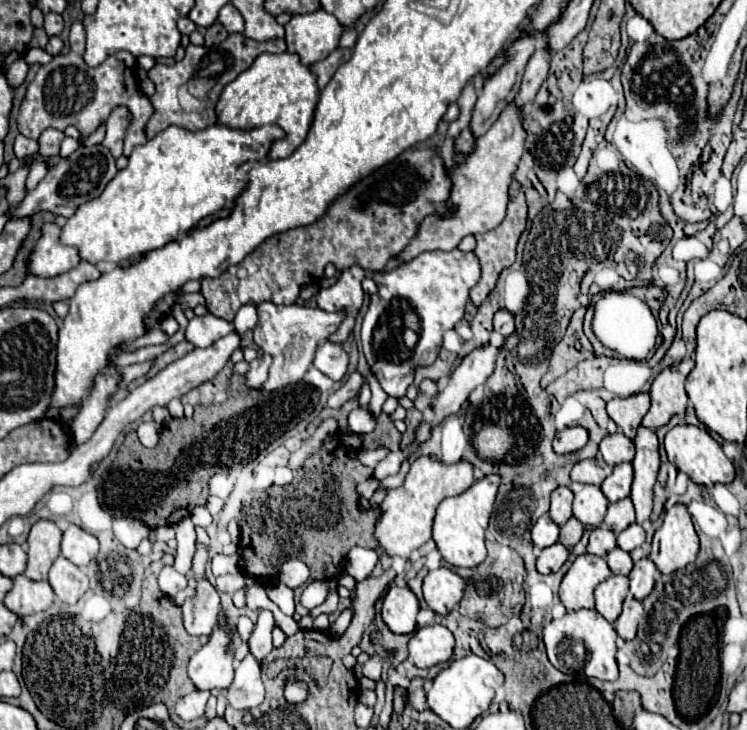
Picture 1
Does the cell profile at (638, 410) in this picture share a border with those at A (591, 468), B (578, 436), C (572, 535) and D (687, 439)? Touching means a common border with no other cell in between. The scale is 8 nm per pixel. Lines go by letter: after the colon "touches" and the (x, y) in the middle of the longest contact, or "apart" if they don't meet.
A: apart
B: apart
C: apart
D: apart

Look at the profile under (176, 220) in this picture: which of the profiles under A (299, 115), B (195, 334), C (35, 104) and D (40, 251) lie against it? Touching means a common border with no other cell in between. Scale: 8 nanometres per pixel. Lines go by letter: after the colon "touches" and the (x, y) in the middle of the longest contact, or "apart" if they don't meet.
A: touches (259, 126)
B: apart
C: touches (135, 145)
D: touches (69, 244)

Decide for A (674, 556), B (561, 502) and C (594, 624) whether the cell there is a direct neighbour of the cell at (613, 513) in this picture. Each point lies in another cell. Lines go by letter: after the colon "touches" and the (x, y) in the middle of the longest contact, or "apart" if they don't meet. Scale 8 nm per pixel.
A: apart
B: apart
C: apart

